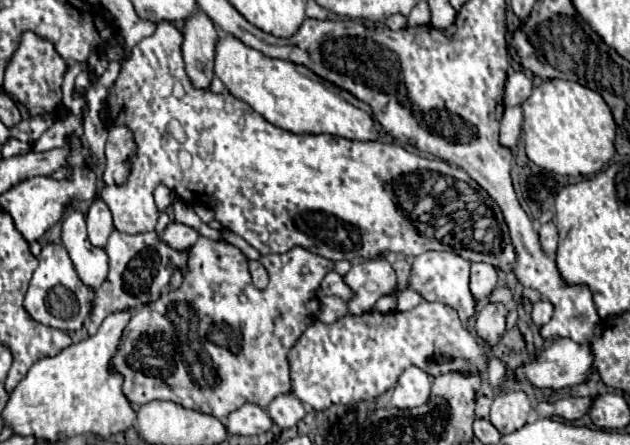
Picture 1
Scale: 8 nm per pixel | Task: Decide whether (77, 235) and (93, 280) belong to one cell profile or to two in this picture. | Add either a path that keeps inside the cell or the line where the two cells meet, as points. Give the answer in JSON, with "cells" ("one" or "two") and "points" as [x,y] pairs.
{"cells":"one","points":[[86,258]]}

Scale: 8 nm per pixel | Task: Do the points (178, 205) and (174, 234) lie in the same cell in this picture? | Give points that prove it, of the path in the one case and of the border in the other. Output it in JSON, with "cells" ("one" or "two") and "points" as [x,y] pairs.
{"cells":"two","points":[[173,221],[188,225],[189,227],[193,227],[193,229],[196,229],[200,233],[200,236]]}

